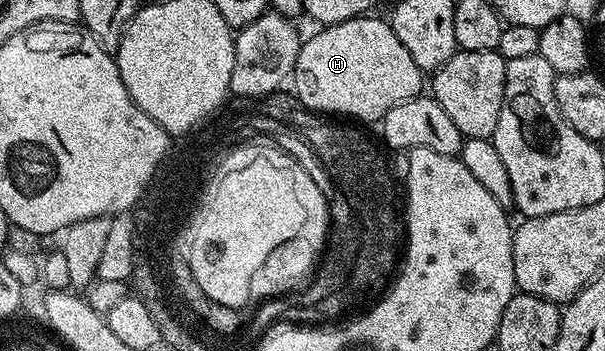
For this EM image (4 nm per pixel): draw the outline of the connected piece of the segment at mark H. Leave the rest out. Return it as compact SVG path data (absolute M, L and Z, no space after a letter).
M374 17L349 18L315 29L315 34L299 45L292 75L295 98L322 116L343 114L378 124L396 104L423 93L424 72L412 60L408 48L400 44L400 36L396 36L389 21Z

